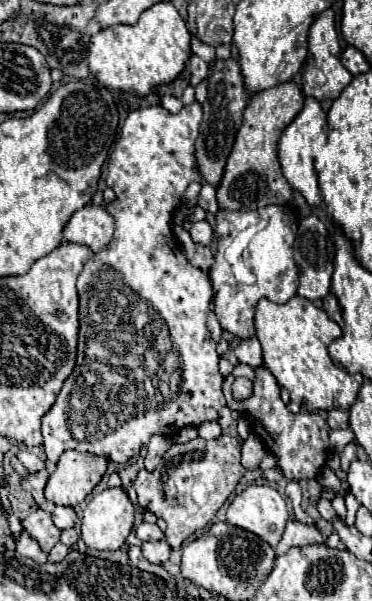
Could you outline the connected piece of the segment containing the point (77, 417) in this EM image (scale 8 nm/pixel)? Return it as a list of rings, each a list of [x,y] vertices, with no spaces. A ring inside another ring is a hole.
[[[195,100],[191,106],[183,106],[177,114],[171,114],[171,112],[167,112],[161,104],[157,104],[157,106],[149,106],[149,108],[141,108],[141,110],[133,110],[129,116],[127,116],[127,120],[125,120],[125,124],[123,124],[123,128],[121,128],[121,134],[119,134],[119,140],[117,140],[117,144],[115,144],[115,148],[113,148],[113,152],[111,152],[111,156],[109,156],[109,174],[107,174],[107,186],[111,186],[111,190],[115,192],[115,196],[117,196],[117,200],[115,202],[109,202],[109,204],[105,204],[107,206],[107,210],[111,212],[111,216],[115,218],[115,234],[113,234],[113,238],[111,238],[111,242],[103,248],[103,250],[99,250],[97,254],[93,254],[91,256],[91,260],[87,260],[87,264],[83,266],[83,270],[81,270],[81,274],[79,274],[79,278],[77,278],[77,290],[79,290],[79,300],[81,300],[81,304],[79,304],[79,324],[81,324],[81,328],[79,328],[79,352],[77,352],[77,366],[75,366],[75,370],[73,370],[73,374],[67,378],[67,382],[63,384],[63,388],[61,388],[61,394],[59,394],[59,398],[57,398],[57,402],[51,406],[51,410],[43,416],[43,426],[41,426],[41,430],[43,430],[43,446],[45,446],[45,454],[47,454],[47,462],[49,464],[57,464],[57,460],[59,460],[59,456],[65,452],[65,450],[79,450],[79,452],[87,452],[87,454],[95,454],[95,456],[103,456],[103,458],[107,458],[107,460],[111,460],[111,462],[119,462],[119,464],[125,464],[129,458],[133,458],[133,456],[139,456],[139,448],[143,446],[143,444],[147,444],[149,442],[149,438],[151,436],[155,436],[155,434],[161,434],[161,436],[173,436],[173,434],[177,434],[181,428],[185,428],[185,426],[199,426],[199,424],[203,424],[203,422],[215,422],[217,420],[217,412],[221,410],[221,406],[225,406],[225,396],[223,396],[223,392],[221,392],[221,384],[223,384],[223,376],[219,374],[219,354],[215,352],[215,348],[217,348],[217,344],[213,342],[213,338],[211,338],[211,334],[209,334],[209,330],[207,330],[207,314],[209,314],[209,304],[211,304],[211,300],[213,300],[213,286],[211,286],[211,278],[209,278],[209,274],[207,272],[203,272],[203,270],[199,270],[199,268],[195,268],[195,266],[191,266],[189,262],[187,262],[187,258],[183,256],[183,250],[179,248],[179,242],[175,240],[175,236],[173,236],[173,226],[171,226],[171,218],[173,218],[173,210],[181,204],[181,198],[183,198],[183,194],[185,194],[185,190],[187,190],[187,186],[191,184],[191,182],[199,182],[201,180],[201,174],[199,174],[199,168],[197,168],[197,162],[195,162],[195,154],[193,154],[193,142],[195,142],[195,138],[197,138],[197,134],[199,134],[199,124],[201,124],[201,116],[203,116],[203,110],[201,110],[201,104]],[[143,340],[147,340],[147,344],[145,344],[145,348],[141,348],[141,350],[145,350],[143,354],[147,354],[145,356],[145,360],[147,362],[153,362],[153,364],[147,364],[145,362],[145,366],[153,366],[153,368],[139,368],[139,362],[137,362],[137,366],[133,368],[133,344],[143,344]]]

